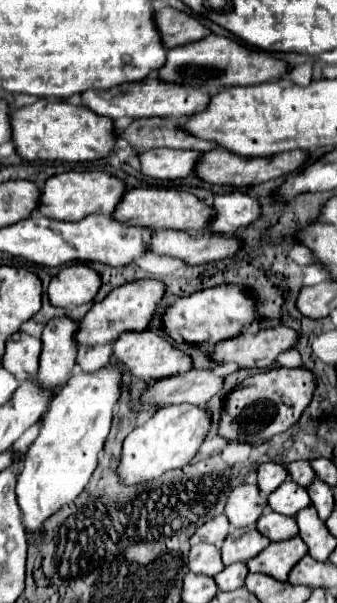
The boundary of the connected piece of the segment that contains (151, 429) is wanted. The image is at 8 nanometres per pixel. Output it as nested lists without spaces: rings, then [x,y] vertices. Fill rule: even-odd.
[[[186,404],[160,408],[152,414],[152,418],[146,424],[134,428],[126,436],[116,476],[124,486],[138,486],[160,478],[168,470],[182,468],[194,458],[208,430],[210,430],[210,414],[204,408]]]

